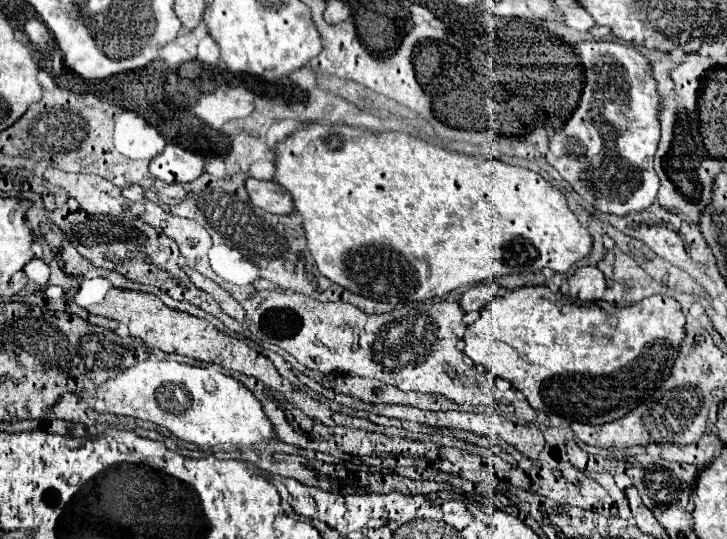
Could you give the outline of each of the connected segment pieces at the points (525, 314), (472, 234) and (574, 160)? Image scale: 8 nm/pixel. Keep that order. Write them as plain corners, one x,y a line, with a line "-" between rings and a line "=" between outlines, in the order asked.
524,286
518,290
508,290
504,296
494,298
486,308
482,308
480,318
476,322
472,322
470,326
466,326
466,334
464,334
464,354
474,362
474,366
482,366
488,372
492,372
498,378
508,380
516,390
520,390
524,394
524,398
530,402
530,406
534,410
542,410
548,414
556,414
568,420
576,420
576,422
584,422
584,424
606,424
612,420
622,418
624,414
628,414
630,410
634,410
636,406
640,406
640,402
644,402
648,398
648,394
652,394
652,390
656,390
668,376
672,370
672,364
680,352
680,342
684,338
684,314
682,314
682,306
670,298
670,296
650,296
644,298
636,304
630,304
626,308
618,308
612,306
612,310
606,312
606,304
600,302
570,302
570,298
566,294
560,294
556,290
550,290
548,286
=
310,124
308,128
302,128
296,134
292,134
288,140
276,144
274,152
276,152
274,180
292,194
296,212
304,218
308,248
316,260
320,274
324,274
328,280
332,280
334,284
354,294
360,294
378,302
388,302
396,306
396,304
420,302
420,300
428,300
436,296
442,298
456,288
470,288
474,284
490,282
504,274
528,274
528,272
540,272
544,268
550,268
552,272
558,272
558,274
568,274
568,270
576,262
580,262
592,252
592,238
588,230
582,228
574,212
568,208
568,202
562,190
552,186
540,174
520,168
520,166
510,166
500,160
486,160
480,156
464,156
458,152
450,152
450,150
428,144
426,140
414,138
404,132
372,134
368,130
360,130
360,128
352,128
344,124
=
606,40
578,42
574,44
574,52
586,66
584,72
590,72
586,74
588,90
584,90
584,98
580,100
578,110
572,114
566,126
550,138
546,160
566,182
572,184
572,188
588,206
616,216
626,216
630,212
644,210
654,202
660,186
658,176
654,172
654,154
660,142
658,112
662,96
656,90
656,78
652,76
650,60
636,46

